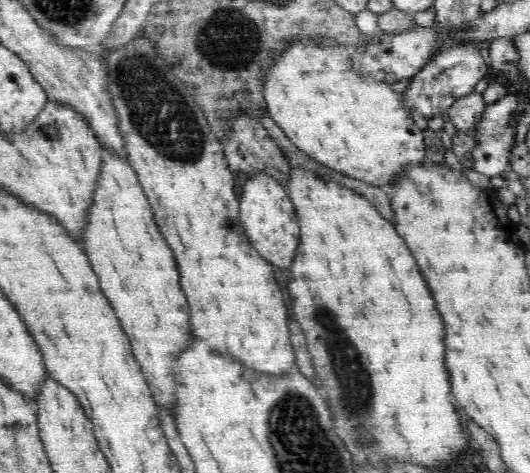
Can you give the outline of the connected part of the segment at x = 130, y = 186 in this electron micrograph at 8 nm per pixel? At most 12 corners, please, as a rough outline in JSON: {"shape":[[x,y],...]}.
{"shape":[[103,152],[84,253],[159,405],[194,347],[137,173]]}

